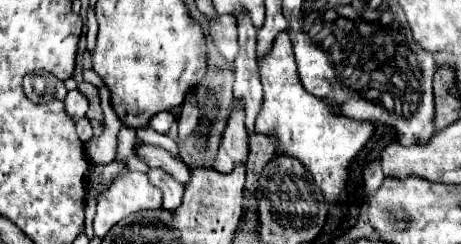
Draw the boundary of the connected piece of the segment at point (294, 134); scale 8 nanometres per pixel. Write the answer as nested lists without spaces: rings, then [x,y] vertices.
[[[288,31],[276,37],[272,53],[260,59],[258,67],[264,87],[264,103],[256,119],[258,133],[274,137],[284,155],[298,159],[312,173],[314,183],[320,187],[326,203],[346,203],[346,181],[350,163],[372,139],[374,123],[340,117],[328,107],[324,99],[310,95],[302,87],[296,73],[296,61]]]

